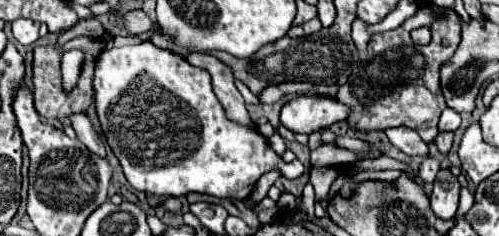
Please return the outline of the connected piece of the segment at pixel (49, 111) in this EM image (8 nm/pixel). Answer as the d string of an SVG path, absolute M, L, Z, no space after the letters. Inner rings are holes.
M79 36L69 40L67 44L47 44L47 46L37 46L35 48L35 56L33 56L33 96L35 96L35 108L39 112L39 116L43 118L53 118L53 120L61 120L61 118L69 118L71 114L79 114L85 112L89 108L89 104L93 102L93 68L95 62L99 58L99 54L105 50L105 42L101 38L91 38L91 36ZM69 50L81 50L85 54L85 62L83 62L83 72L79 76L77 86L71 92L65 92L63 88L63 80L61 80L61 56Z

